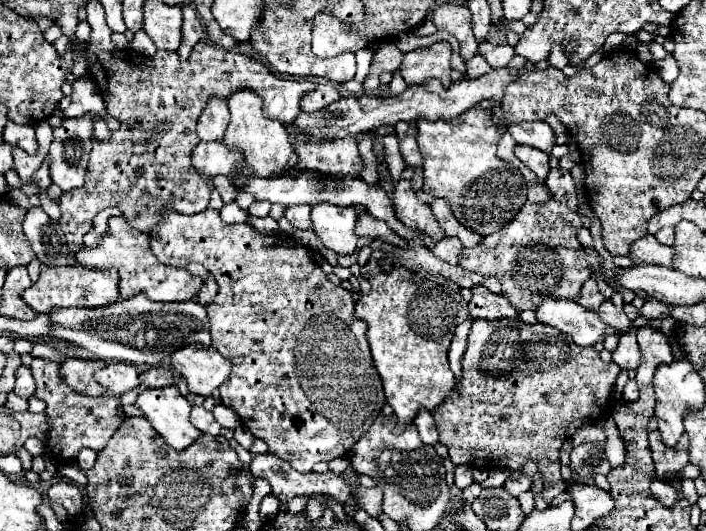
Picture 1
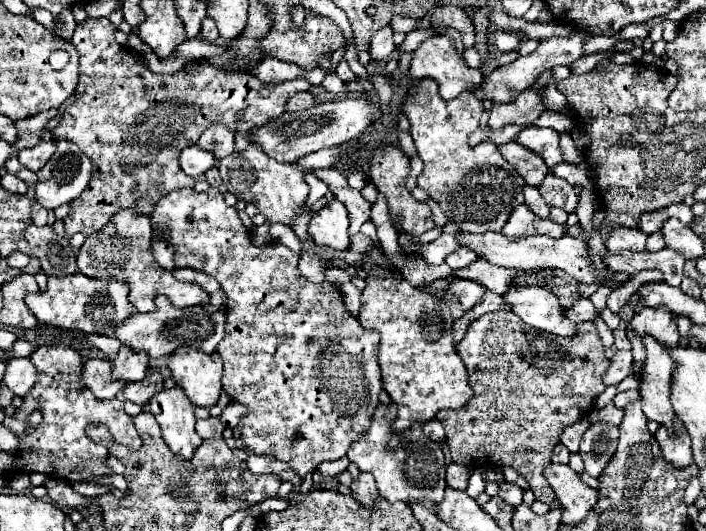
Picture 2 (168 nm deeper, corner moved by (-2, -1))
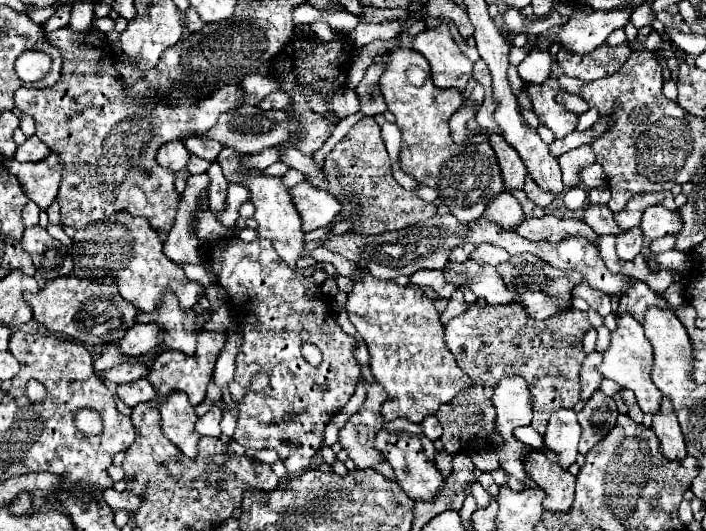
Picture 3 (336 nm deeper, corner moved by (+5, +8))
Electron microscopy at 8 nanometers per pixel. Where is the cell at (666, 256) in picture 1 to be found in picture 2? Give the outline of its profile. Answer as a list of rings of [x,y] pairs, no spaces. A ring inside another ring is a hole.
[[[617,228],[613,230],[613,234],[605,240],[605,246],[611,254],[619,254],[623,250],[631,250],[631,252],[647,252],[647,234],[641,230],[625,230],[625,228]]]

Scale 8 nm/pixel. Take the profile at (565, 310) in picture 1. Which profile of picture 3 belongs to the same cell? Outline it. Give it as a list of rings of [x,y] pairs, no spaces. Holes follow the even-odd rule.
[[[464,261],[464,263],[448,263],[444,271],[444,279],[456,287],[470,287],[476,297],[484,297],[490,305],[496,303],[514,303],[520,299],[520,291],[512,291],[504,285],[502,277],[494,271],[492,265],[478,265],[476,261]]]

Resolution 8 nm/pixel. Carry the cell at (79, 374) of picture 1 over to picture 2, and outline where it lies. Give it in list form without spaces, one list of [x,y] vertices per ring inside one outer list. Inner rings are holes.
[[[85,360],[83,362],[81,382],[101,400],[113,398],[125,386],[125,382],[113,382],[109,378],[109,370],[111,370],[109,360]]]

